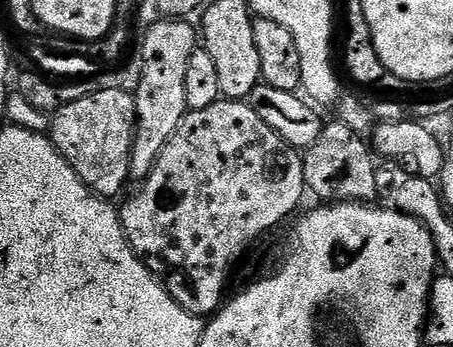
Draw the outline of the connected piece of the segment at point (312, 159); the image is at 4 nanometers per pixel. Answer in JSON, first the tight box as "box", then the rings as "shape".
{"box":[302,122,378,201],"shape":[[[327,122],[320,137],[302,155],[307,188],[322,201],[374,201],[378,195],[378,171],[374,168],[372,147],[363,136],[357,135],[346,123]]]}

